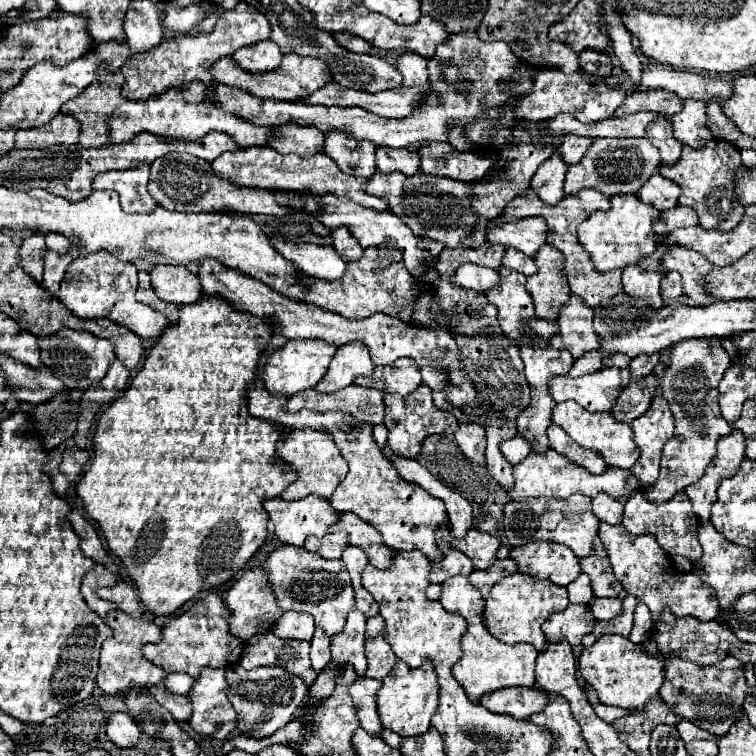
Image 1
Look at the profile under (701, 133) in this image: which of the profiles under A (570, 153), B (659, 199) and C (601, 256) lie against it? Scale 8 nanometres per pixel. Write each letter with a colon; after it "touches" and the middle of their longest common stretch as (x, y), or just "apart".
A: apart
B: apart
C: apart

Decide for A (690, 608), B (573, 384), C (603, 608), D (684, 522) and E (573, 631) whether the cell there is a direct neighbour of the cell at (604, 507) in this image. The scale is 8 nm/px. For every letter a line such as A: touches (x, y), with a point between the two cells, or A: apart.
A: touches (609, 523)
B: apart
C: apart
D: touches (623, 512)
E: apart

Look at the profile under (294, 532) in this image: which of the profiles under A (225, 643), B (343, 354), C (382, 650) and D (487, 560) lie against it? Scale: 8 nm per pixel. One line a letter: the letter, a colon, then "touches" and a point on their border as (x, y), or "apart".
A: apart
B: apart
C: apart
D: touches (332, 506)

